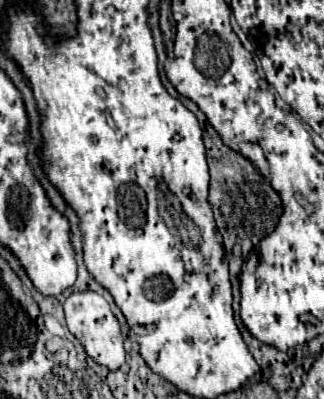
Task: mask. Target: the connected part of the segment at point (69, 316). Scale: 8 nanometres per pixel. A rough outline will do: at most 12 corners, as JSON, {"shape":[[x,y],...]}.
{"shape":[[95,291],[65,301],[69,331],[97,363],[125,363],[123,335]]}

